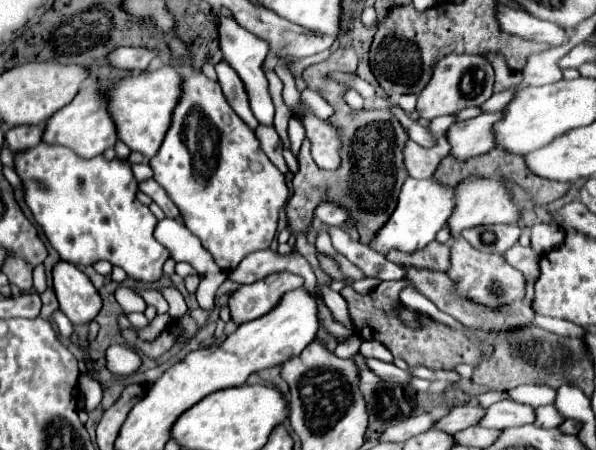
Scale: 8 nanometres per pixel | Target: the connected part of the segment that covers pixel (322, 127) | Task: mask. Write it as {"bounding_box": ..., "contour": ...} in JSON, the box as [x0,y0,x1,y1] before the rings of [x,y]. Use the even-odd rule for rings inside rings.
{"bounding_box":[274,63,340,171],"contour":[[[278,63],[274,71],[278,73],[278,77],[284,83],[282,99],[284,99],[286,107],[290,109],[290,117],[298,119],[306,129],[306,139],[310,139],[310,143],[312,143],[312,157],[314,157],[316,165],[320,169],[328,169],[328,171],[336,169],[340,165],[340,131],[338,131],[338,127],[332,125],[330,121],[318,119],[312,111],[308,111],[302,105],[300,91],[296,89],[294,77],[284,63]]]}

